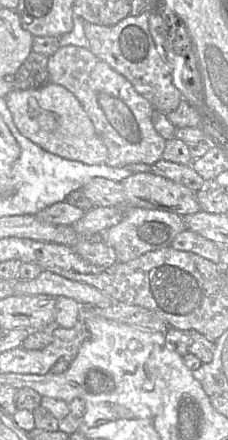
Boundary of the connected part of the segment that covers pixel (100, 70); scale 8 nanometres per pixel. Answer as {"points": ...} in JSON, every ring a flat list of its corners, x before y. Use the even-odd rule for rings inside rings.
{"points":[[80,46,60,47,48,58,51,83,73,93,92,121,96,133,108,150,106,165,114,168,130,164,153,165,162,159,166,140,154,128,150,102,133,85,89,49]]}

